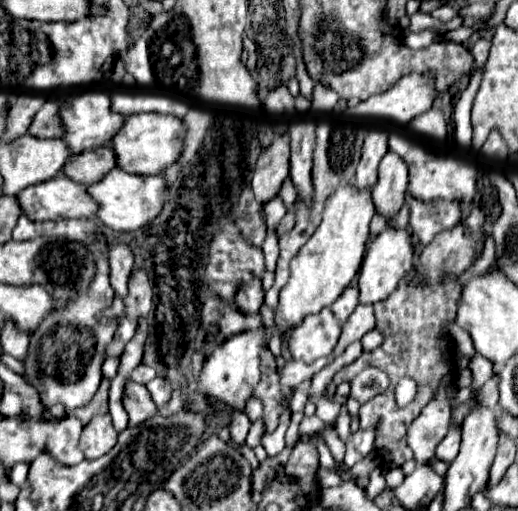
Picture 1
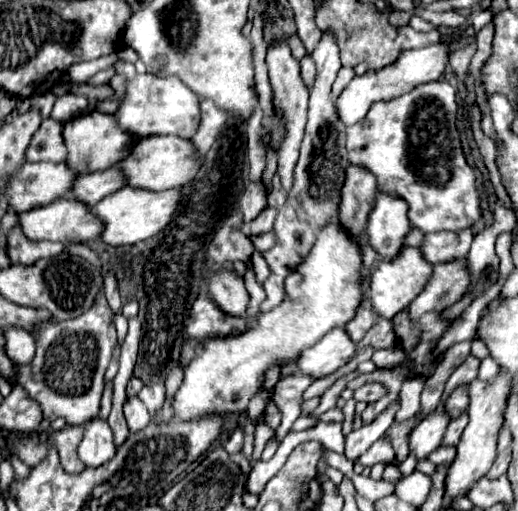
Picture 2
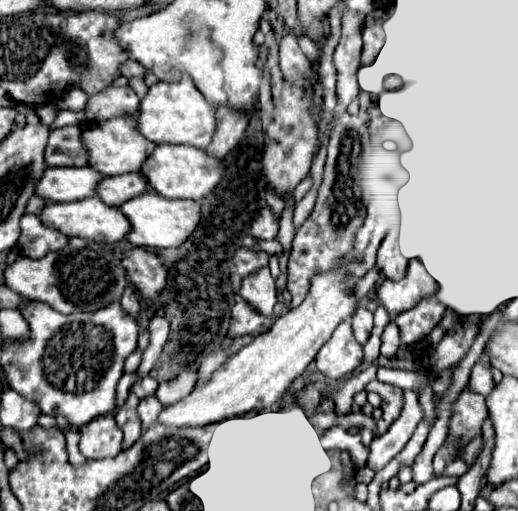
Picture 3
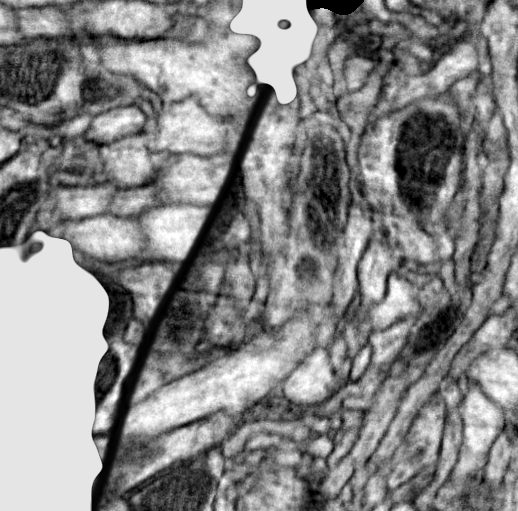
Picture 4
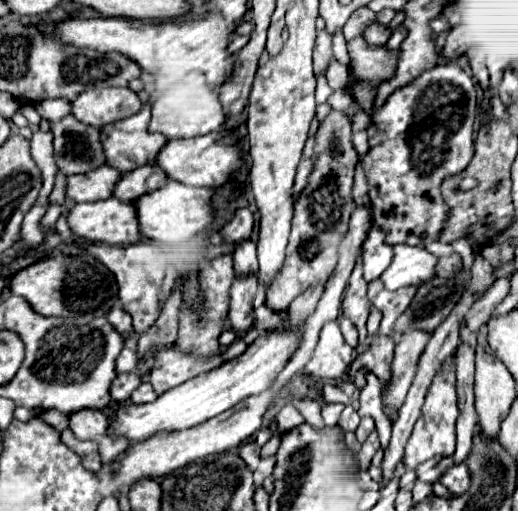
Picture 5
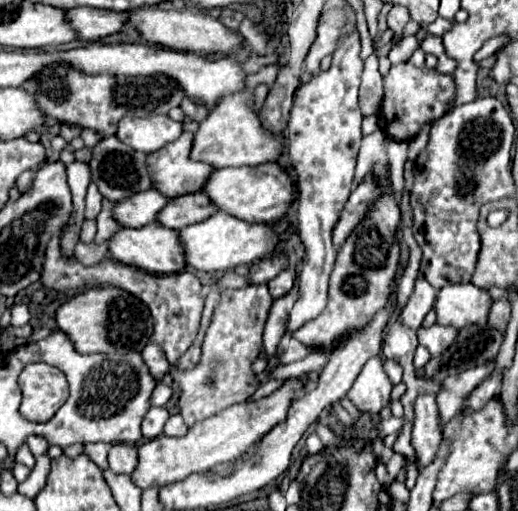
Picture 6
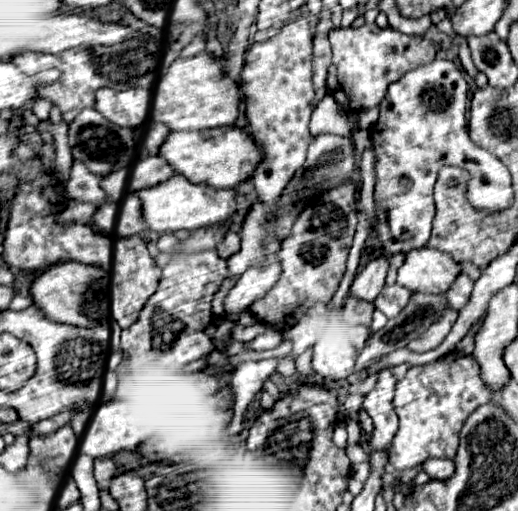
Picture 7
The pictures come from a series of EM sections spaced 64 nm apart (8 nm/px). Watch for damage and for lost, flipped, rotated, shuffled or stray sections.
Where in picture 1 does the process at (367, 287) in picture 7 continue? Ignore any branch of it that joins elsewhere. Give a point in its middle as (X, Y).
(388, 193)

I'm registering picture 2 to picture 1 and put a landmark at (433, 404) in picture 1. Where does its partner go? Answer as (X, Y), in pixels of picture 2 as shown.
(434, 412)

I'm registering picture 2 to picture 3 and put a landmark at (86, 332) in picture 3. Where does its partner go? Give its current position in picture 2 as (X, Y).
(80, 339)

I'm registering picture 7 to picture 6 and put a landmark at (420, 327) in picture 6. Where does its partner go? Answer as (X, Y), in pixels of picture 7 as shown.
(379, 293)

